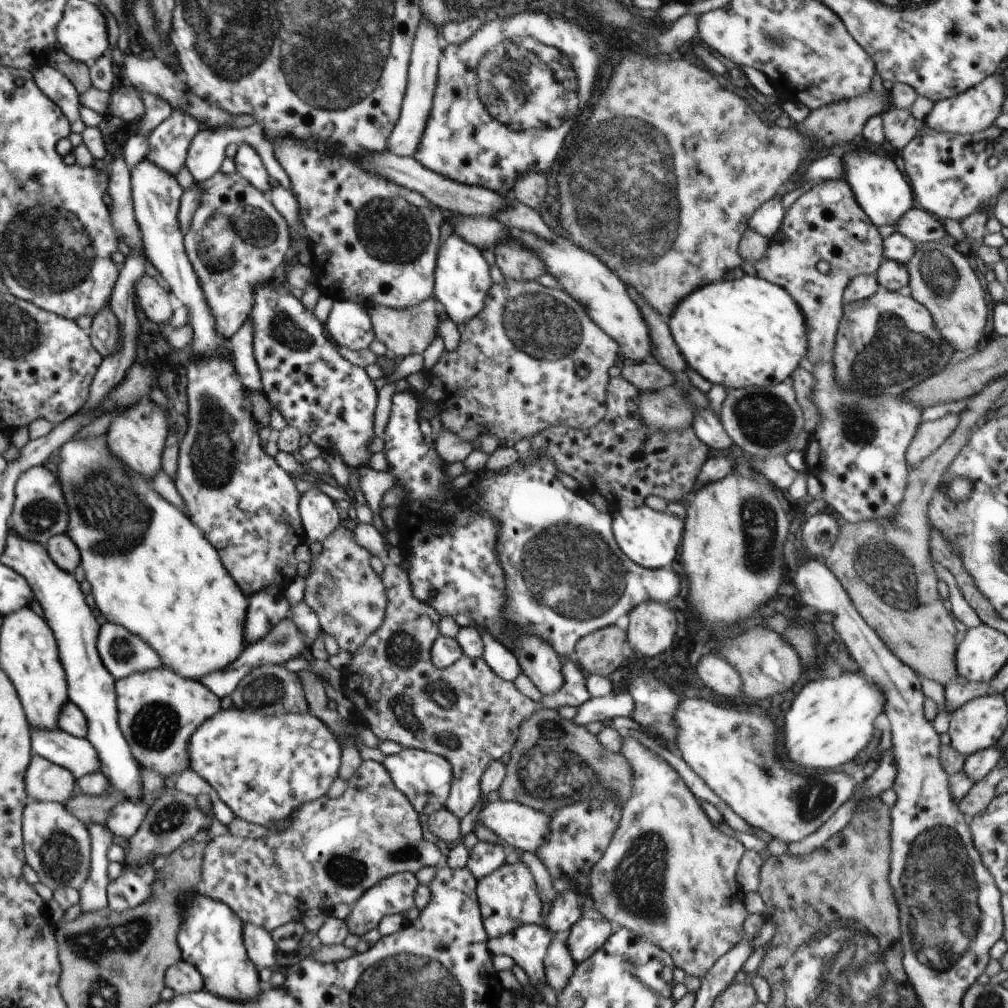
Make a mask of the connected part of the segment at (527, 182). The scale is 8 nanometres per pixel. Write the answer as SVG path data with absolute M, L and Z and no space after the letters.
M531 171L519 178L513 187L512 194L525 206L538 212L546 211L546 208L550 207L545 200L548 193L547 185L544 174Z

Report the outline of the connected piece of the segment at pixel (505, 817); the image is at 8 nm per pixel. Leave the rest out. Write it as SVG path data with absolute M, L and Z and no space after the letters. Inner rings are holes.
M499 799L482 808L477 822L508 845L534 853L546 843L551 818L531 806Z

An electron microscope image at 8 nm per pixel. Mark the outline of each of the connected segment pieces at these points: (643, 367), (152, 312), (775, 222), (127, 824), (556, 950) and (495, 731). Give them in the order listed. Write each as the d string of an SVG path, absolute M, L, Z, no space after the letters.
M640 361L637 364L621 366L621 376L638 391L656 391L675 384L673 375L658 362Z
M145 275L138 282L136 304L143 309L145 316L155 324L168 323L172 319L173 309L170 304L170 291L160 280Z
M778 192L771 200L764 202L748 220L747 226L753 232L770 240L779 231L785 216L782 192Z
M146 792L140 803L125 800L116 804L107 815L105 826L113 835L130 840L137 834L149 807L155 800L156 796Z
M552 938L543 963L546 984L554 992L562 991L574 973L575 964L567 942Z
M391 562L386 563L384 573L381 575L381 580L387 595L385 618L379 625L379 628L375 632L372 632L372 635L368 636L368 639L351 654L352 660L350 660L350 666L348 666L350 672L344 674L344 678L346 678L346 697L354 703L354 711L358 710L358 712L360 712L357 718L358 722L366 726L380 741L393 741L394 743L400 744L402 747L421 749L422 751L436 754L448 760L453 771L453 778L445 808L462 821L462 819L473 810L476 804L478 804L480 798L482 798L482 794L480 794L481 777L484 775L484 772L486 772L492 762L500 761L504 754L512 751L516 740L519 738L519 729L522 722L535 712L537 705L530 698L524 696L522 692L519 692L513 682L504 681L502 678L496 676L482 658L472 659L463 654L463 656L450 667L444 669L437 669L434 667L434 665L432 665L432 660L430 660L429 650L432 649L432 646L436 643L436 638L441 636L438 631L438 622L441 620L441 617L428 604L419 602L413 596L407 572L402 570L402 568L395 566Z

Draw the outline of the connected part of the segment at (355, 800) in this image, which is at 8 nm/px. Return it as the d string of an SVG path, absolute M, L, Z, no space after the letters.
M368 760L362 762L356 773L348 780L348 788L342 796L331 800L327 795L320 799L302 804L296 811L293 811L288 818L276 821L270 824L271 833L269 836L260 839L244 839L236 837L232 834L218 836L210 840L210 844L206 846L206 854L202 864L202 882L198 885L197 892L200 895L211 897L213 900L225 903L230 906L239 918L245 923L264 928L268 933L272 933L276 928L286 925L287 923L302 919L302 915L310 910L312 906L320 906L322 908L332 909L338 904L353 905L376 884L382 880L388 879L390 876L398 875L404 872L411 874L417 873L424 867L439 867L444 864L444 858L436 844L427 842L424 839L424 832L420 825L420 816L411 806L404 794L401 794L392 783L388 772L382 767L380 762Z

